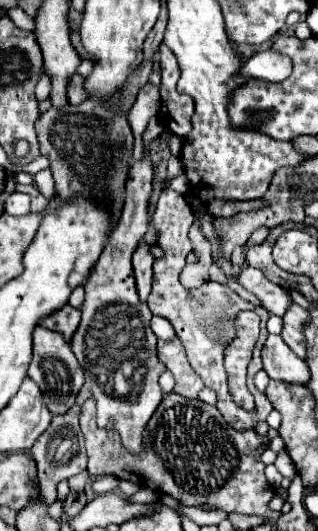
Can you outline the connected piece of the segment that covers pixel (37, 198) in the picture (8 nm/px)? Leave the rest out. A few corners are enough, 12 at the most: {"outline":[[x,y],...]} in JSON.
{"outline":[[16,184],[18,192],[26,192],[32,198],[32,212],[46,208],[48,200],[36,186]]}

